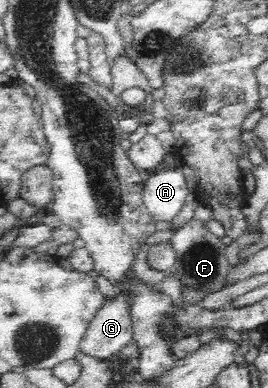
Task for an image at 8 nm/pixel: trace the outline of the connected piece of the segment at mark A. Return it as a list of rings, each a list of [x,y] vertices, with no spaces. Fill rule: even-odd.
[[[165,167],[145,178],[142,201],[151,218],[171,222],[187,203],[189,185],[175,168]]]

